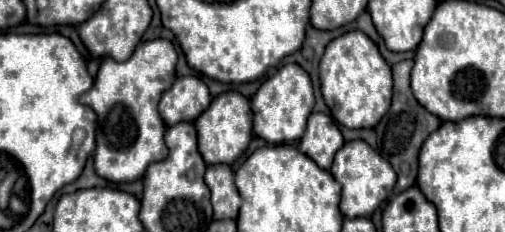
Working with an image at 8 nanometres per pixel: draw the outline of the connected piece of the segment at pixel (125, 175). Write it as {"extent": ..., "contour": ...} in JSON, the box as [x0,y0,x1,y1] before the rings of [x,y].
{"extent":[82,40,178,184],"contour":[[[170,40],[142,42],[128,62],[102,60],[96,82],[82,96],[82,104],[88,104],[98,116],[94,168],[104,180],[116,184],[134,182],[144,176],[152,162],[166,160],[166,126],[158,116],[158,102],[176,78],[176,60],[178,56]]]}

